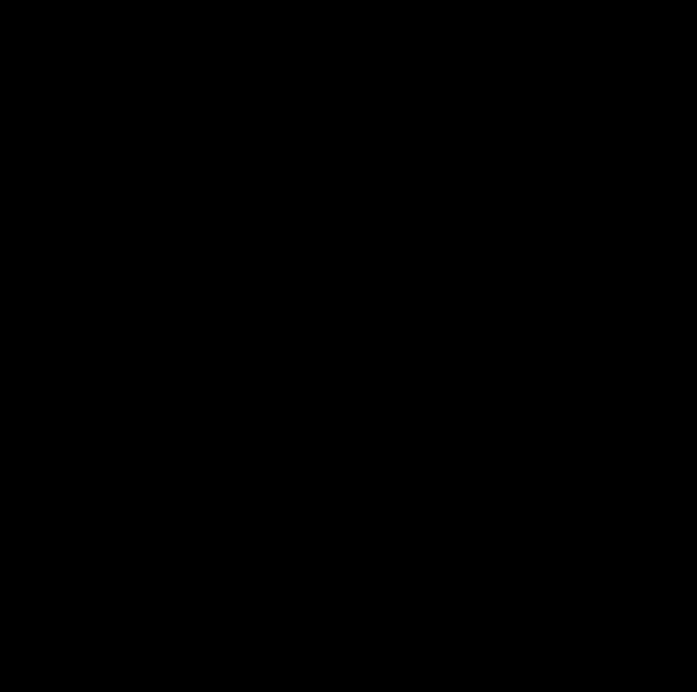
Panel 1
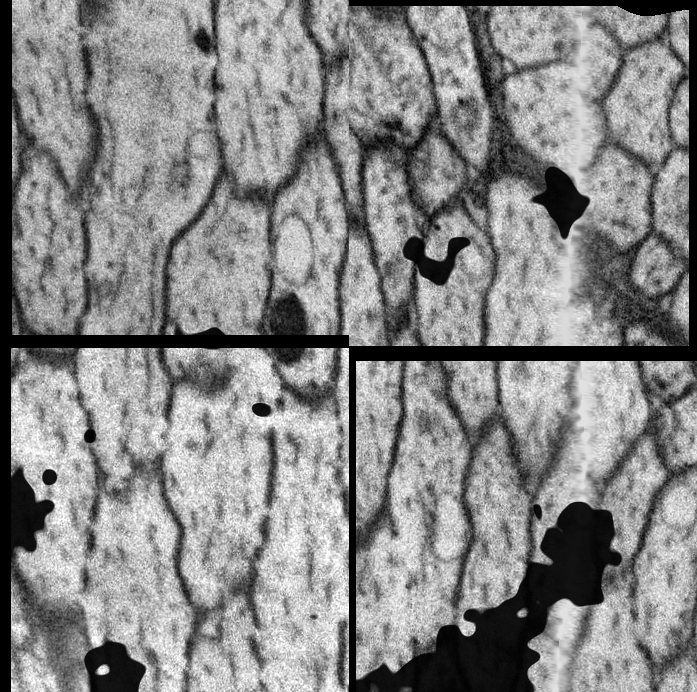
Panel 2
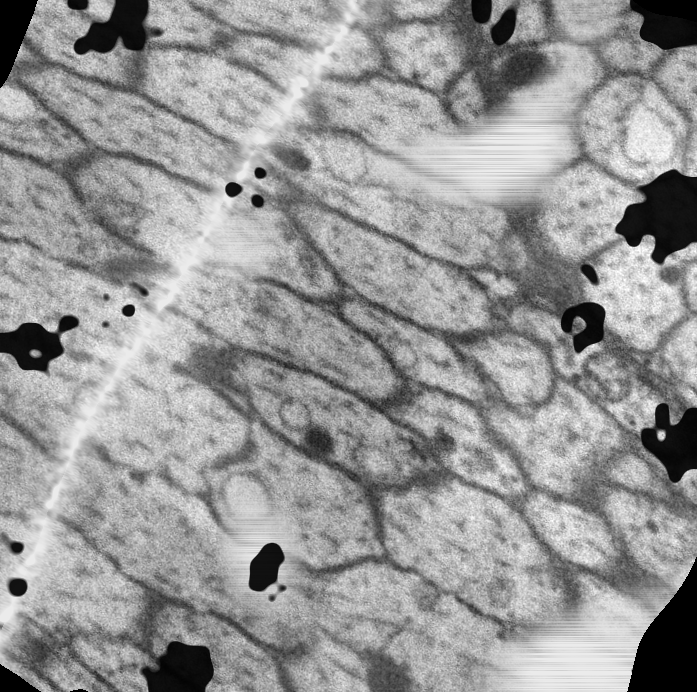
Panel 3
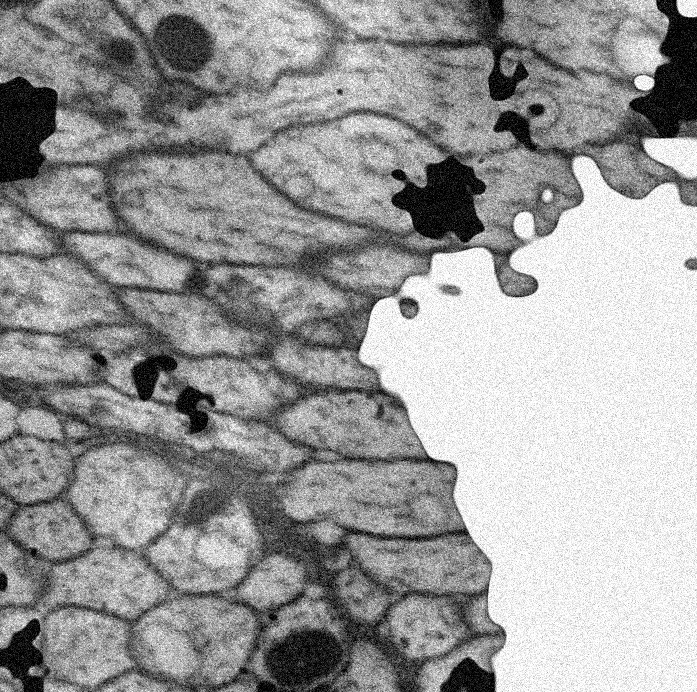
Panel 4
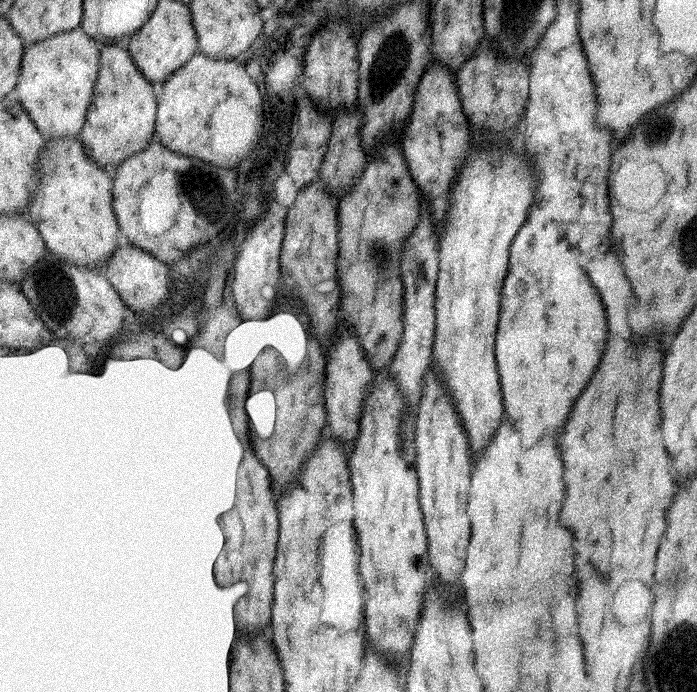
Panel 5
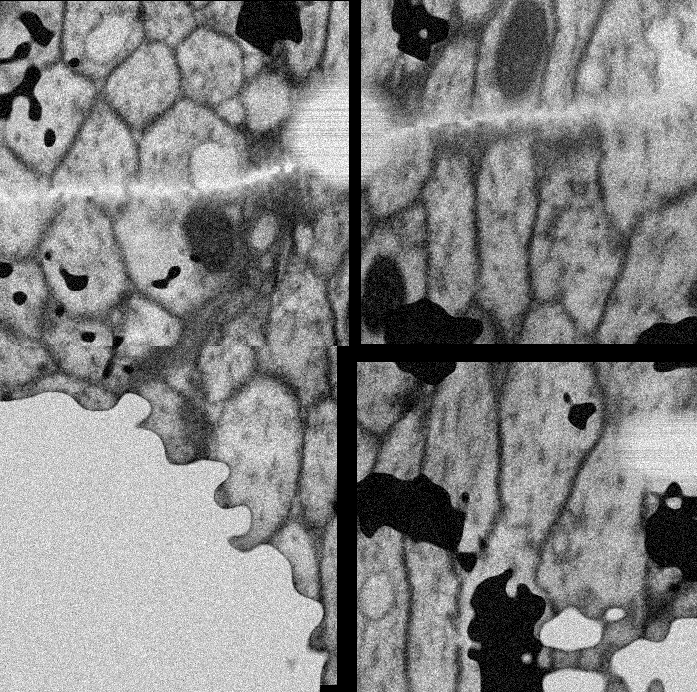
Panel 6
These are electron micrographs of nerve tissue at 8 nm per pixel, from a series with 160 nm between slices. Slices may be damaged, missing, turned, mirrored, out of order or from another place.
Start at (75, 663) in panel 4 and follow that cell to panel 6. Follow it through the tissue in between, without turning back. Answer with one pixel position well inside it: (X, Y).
(49, 110)

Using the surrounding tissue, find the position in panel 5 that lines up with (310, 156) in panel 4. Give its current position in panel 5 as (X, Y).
(554, 261)

